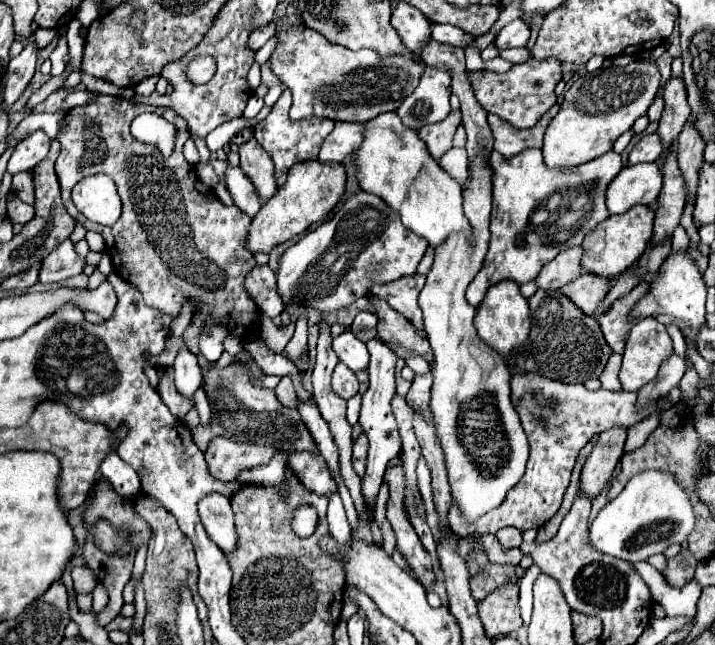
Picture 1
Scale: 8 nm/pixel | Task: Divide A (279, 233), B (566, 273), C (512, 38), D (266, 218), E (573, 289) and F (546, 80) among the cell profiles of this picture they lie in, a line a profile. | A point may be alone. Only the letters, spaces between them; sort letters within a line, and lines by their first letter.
A D
B
C
E
F

